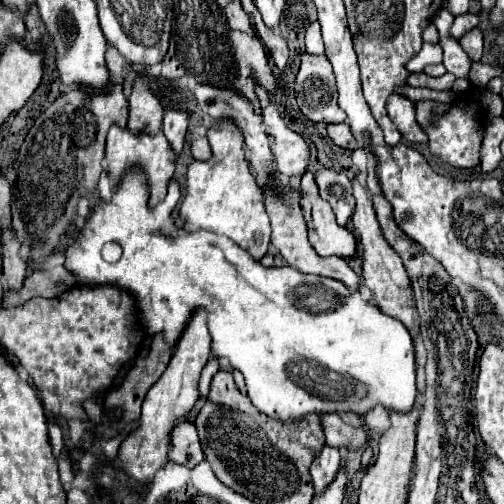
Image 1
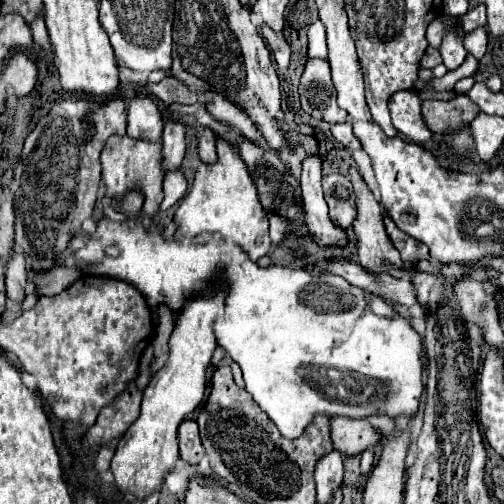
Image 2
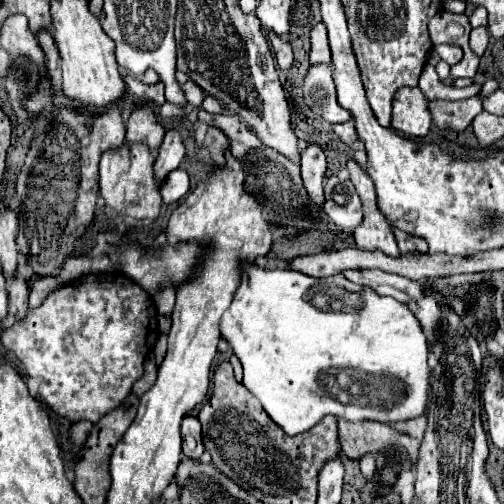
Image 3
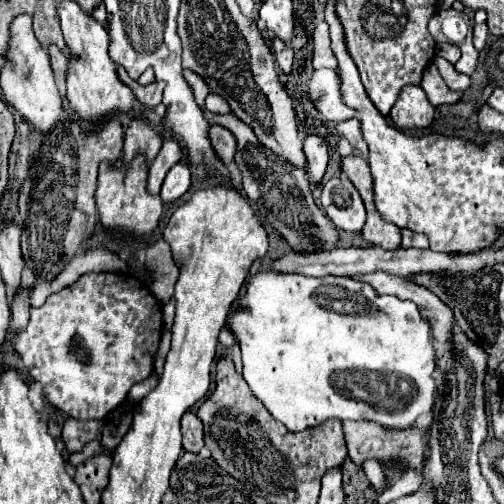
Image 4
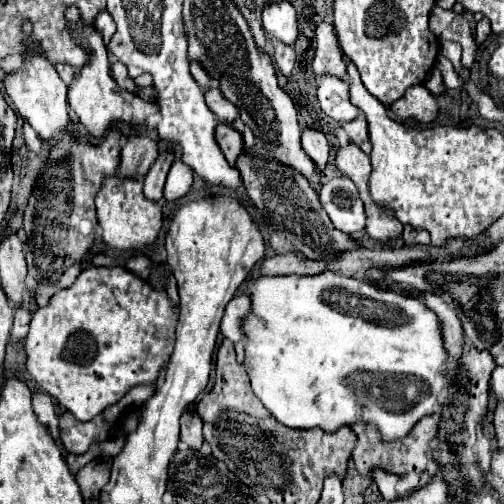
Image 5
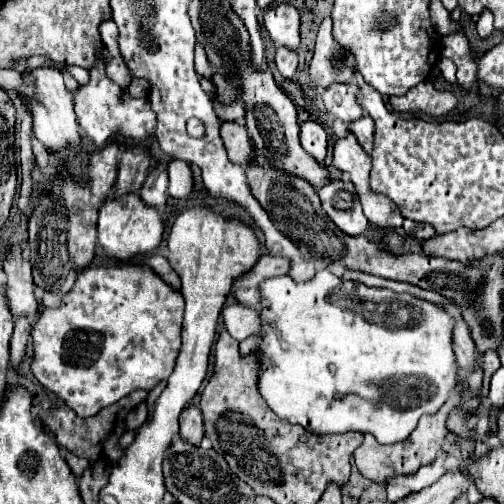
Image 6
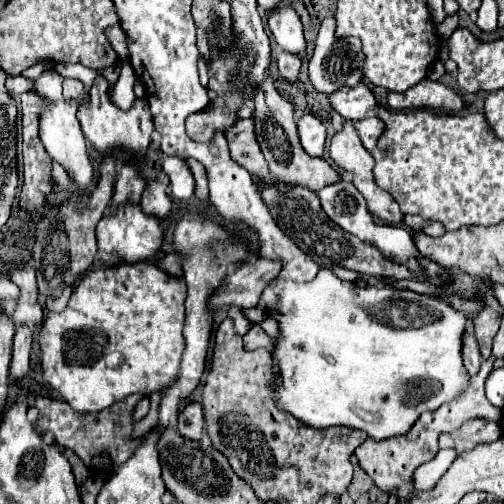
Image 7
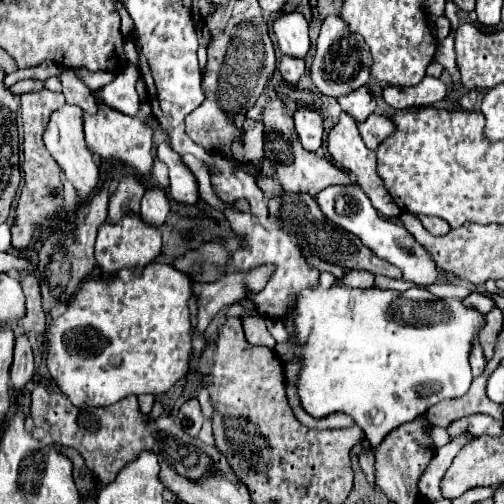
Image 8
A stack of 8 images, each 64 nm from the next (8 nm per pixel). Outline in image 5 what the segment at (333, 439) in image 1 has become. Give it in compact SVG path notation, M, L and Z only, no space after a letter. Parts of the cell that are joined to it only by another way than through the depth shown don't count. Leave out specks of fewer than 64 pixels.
M440 414L426 416L412 428L412 432L408 432L406 438L392 440L392 442L382 440L382 436L374 424L350 424L352 432L358 438L358 442L352 450L352 460L356 464L356 470L364 476L370 476L370 470L374 466L384 468L386 472L424 472L424 470L428 470L430 466L434 466L434 452L438 446L438 438L436 438L438 420L440 420Z

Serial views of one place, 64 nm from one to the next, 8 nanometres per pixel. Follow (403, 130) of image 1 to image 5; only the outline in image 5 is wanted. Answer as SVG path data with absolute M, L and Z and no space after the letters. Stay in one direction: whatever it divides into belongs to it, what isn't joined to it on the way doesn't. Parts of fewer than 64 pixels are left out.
M420 84L420 86L410 86L406 94L390 106L390 110L394 112L398 122L404 122L406 118L414 118L416 122L430 124L438 116L438 102Z

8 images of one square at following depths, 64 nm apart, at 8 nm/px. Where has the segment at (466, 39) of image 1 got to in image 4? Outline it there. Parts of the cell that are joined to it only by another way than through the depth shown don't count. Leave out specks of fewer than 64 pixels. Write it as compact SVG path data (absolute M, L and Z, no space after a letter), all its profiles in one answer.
M482 24L482 26L474 26L472 42L474 42L474 48L476 48L478 52L486 46L486 38L488 38L488 26L486 26L486 24Z

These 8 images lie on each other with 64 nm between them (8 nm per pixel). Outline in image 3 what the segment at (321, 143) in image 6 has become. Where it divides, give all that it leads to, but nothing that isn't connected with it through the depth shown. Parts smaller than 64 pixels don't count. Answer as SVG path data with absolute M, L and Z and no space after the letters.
M316 144L306 146L300 166L302 166L302 182L308 192L308 198L318 210L322 210L322 204L324 204L322 180L324 180L324 172L326 172L326 156L324 156L322 148L318 148Z

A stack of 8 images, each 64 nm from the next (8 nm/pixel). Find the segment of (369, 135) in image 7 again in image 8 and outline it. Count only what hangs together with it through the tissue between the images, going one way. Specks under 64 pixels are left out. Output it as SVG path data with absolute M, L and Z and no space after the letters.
M370 114L366 118L366 122L360 122L358 124L358 130L360 130L360 136L364 140L364 144L370 148L370 150L376 150L378 144L392 134L392 122L386 118L386 116L378 116L378 114Z

